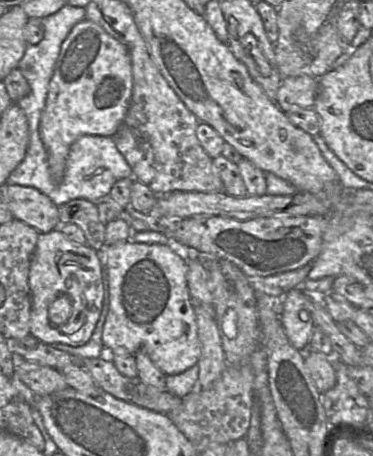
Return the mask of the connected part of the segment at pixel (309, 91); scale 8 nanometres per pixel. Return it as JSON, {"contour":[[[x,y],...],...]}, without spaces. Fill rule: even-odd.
{"contour":[[[308,75],[283,78],[274,102],[284,113],[293,107],[313,108],[317,88],[318,79]]]}

